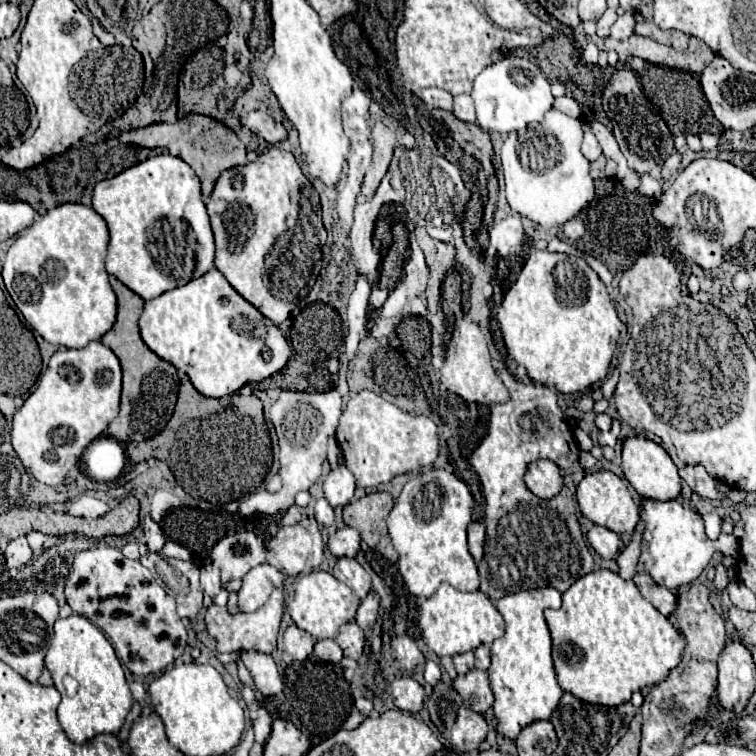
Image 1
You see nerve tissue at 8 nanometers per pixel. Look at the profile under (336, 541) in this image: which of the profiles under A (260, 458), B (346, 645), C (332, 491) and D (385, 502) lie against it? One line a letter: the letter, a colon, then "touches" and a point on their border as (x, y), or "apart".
A: apart
B: apart
C: apart
D: touches (354, 529)

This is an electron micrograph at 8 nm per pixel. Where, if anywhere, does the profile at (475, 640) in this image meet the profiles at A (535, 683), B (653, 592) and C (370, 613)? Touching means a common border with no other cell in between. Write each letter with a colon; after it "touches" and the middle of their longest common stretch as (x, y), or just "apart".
A: touches (504, 623)
B: apart
C: apart

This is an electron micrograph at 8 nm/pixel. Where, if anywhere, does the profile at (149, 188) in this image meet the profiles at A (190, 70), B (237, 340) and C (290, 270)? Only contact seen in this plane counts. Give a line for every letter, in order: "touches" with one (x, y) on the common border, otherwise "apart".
A: apart
B: touches (180, 285)
C: touches (212, 232)

